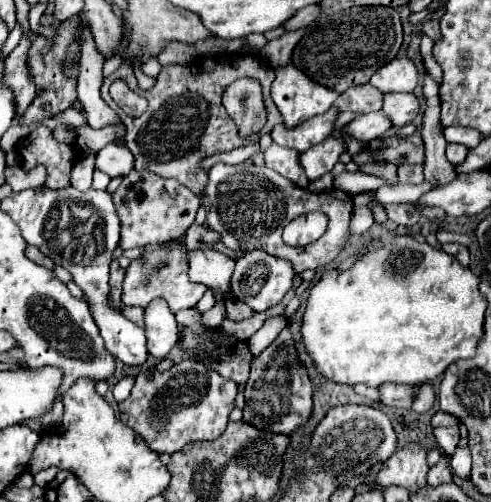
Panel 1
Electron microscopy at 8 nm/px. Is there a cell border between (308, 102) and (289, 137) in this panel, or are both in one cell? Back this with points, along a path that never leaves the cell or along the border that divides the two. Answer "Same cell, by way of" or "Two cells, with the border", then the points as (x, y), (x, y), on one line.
Two cells, with the border (284, 124), (286, 127), (297, 127), (299, 124), (302, 124), (307, 120), (313, 119), (315, 116), (325, 114), (325, 112), (328, 112), (333, 107)

